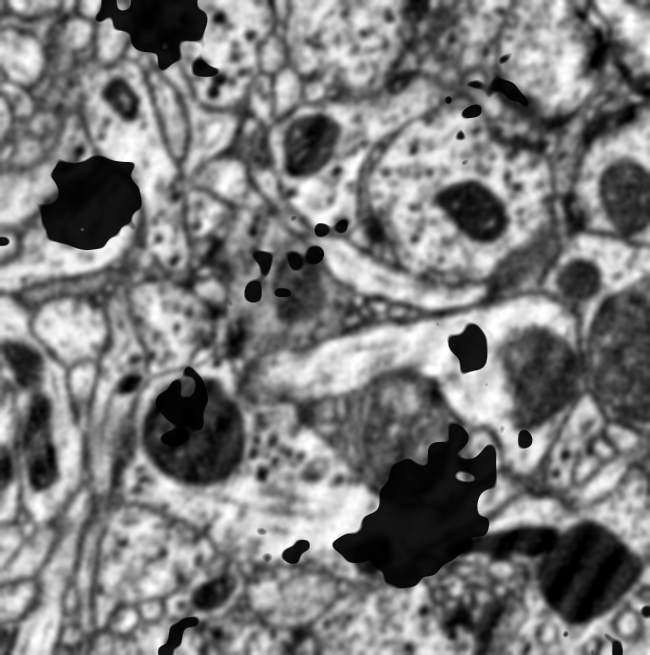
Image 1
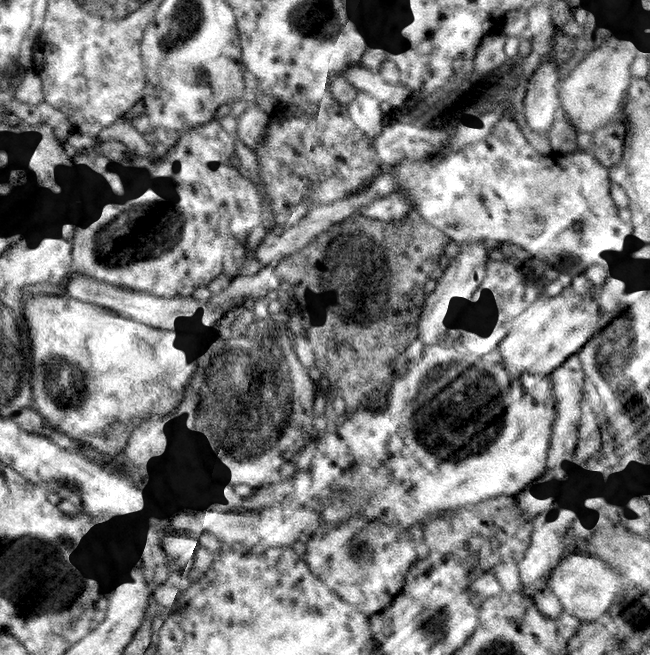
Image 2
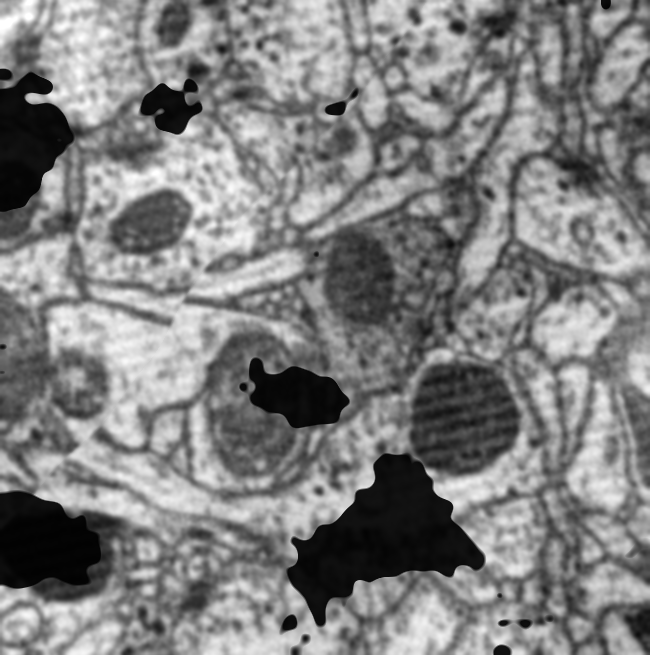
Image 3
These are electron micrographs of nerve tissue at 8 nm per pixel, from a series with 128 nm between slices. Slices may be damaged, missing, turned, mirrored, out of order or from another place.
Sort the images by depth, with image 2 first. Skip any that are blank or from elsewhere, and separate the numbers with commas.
2, 3, 1

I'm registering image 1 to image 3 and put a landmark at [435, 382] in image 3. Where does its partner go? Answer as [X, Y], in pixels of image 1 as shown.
[223, 393]

